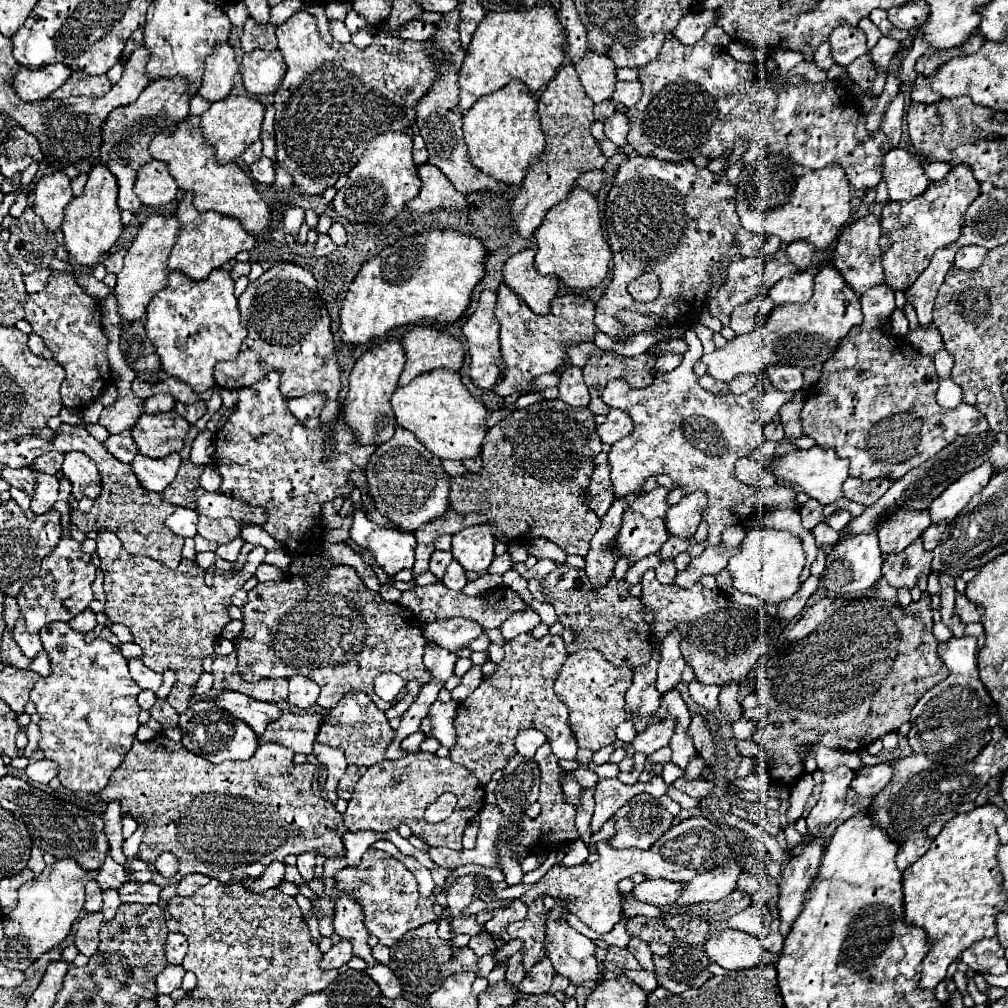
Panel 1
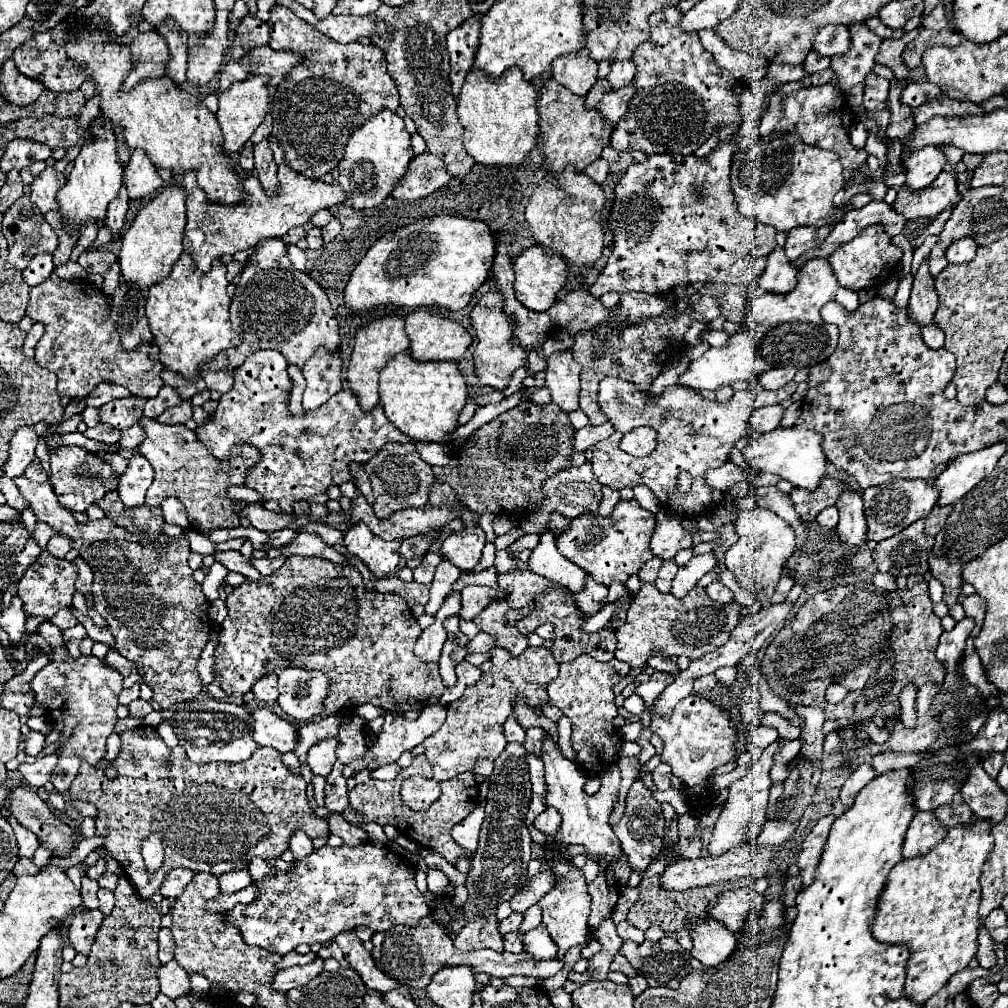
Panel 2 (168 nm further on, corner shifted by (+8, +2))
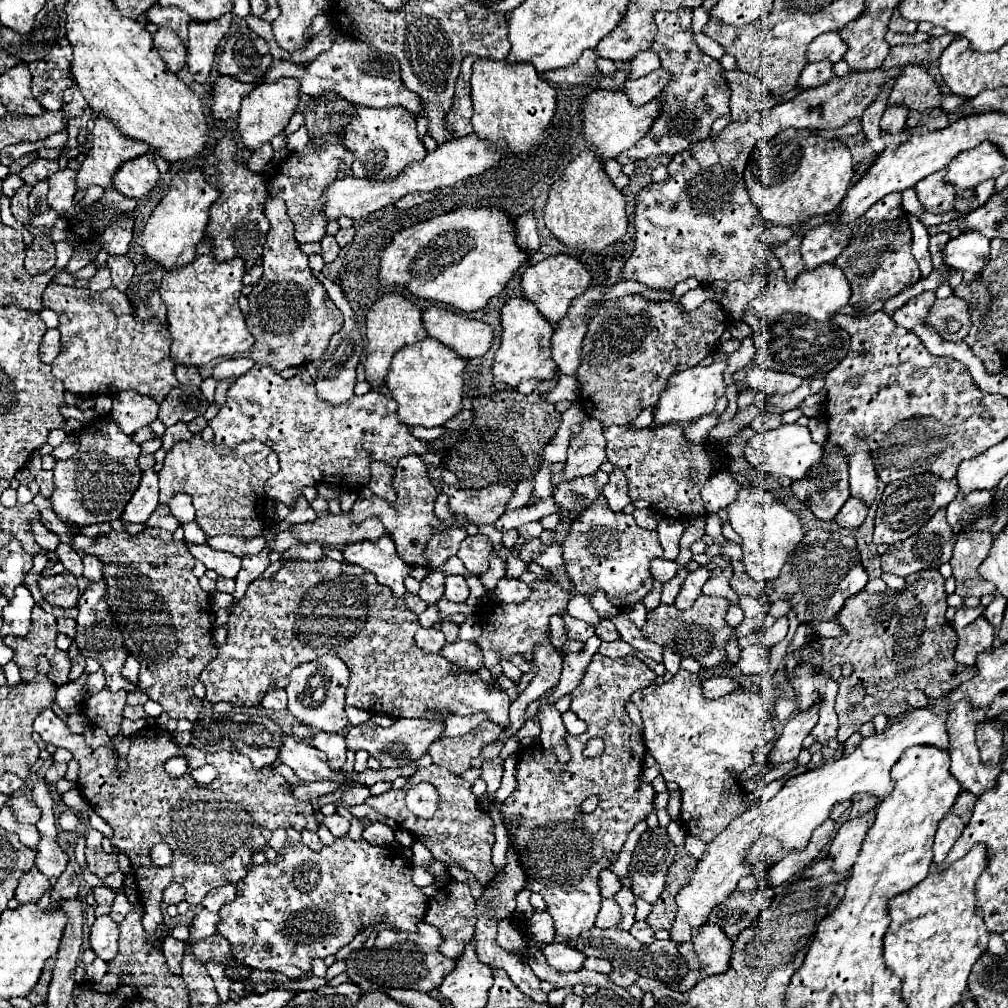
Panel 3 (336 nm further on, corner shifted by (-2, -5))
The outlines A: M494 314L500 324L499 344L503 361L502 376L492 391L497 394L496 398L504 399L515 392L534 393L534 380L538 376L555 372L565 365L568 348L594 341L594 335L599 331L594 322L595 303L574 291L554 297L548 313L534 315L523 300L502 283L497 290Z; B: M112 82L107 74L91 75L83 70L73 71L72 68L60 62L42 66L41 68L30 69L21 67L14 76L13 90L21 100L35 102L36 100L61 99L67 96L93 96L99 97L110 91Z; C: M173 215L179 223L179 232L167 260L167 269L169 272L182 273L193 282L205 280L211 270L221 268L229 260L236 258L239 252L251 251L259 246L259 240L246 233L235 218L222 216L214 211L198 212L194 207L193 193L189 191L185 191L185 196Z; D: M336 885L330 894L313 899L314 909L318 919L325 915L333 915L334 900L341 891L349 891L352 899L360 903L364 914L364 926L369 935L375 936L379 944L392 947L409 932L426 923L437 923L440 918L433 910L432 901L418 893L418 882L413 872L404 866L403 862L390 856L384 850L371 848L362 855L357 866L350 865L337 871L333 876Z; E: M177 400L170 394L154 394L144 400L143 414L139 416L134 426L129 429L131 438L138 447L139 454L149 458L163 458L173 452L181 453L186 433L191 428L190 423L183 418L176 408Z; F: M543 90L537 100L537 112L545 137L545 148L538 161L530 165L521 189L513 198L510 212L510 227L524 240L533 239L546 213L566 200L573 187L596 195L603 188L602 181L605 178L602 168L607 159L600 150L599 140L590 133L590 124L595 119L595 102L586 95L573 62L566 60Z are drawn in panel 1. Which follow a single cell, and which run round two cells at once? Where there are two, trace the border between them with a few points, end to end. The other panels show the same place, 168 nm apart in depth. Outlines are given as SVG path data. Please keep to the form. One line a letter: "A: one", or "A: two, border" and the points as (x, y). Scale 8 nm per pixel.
A: one
B: two, border (73, 71), (62, 84), (49, 98)
C: one
D: one
E: two, border (175, 408), (156, 413), (145, 412)
F: two, border (601, 170), (591, 169), (582, 173), (573, 182), (573, 186)

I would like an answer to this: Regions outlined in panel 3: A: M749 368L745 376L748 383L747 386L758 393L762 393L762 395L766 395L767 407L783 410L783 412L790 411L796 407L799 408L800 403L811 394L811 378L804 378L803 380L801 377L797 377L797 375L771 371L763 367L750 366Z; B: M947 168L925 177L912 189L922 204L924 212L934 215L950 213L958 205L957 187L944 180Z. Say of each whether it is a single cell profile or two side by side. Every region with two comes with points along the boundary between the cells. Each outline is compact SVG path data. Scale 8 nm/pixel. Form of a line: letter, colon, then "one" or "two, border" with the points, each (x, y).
A: two, border (802, 379), (801, 383), (791, 392), (783, 395), (772, 395), (767, 398)
B: one

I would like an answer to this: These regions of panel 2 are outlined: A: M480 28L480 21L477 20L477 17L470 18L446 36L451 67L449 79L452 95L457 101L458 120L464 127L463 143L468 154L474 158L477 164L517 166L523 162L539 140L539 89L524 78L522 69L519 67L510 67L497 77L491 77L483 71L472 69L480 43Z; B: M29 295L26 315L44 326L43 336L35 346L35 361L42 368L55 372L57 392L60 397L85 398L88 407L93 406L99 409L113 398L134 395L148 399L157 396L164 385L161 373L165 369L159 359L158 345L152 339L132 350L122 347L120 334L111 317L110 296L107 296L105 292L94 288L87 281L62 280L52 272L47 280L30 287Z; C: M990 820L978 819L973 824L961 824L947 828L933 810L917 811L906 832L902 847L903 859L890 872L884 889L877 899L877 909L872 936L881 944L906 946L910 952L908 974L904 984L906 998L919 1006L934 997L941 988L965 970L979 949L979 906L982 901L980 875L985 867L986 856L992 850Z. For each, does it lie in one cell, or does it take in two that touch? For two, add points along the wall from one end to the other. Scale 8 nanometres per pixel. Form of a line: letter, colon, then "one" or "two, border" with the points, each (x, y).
A: two, border (471, 68), (465, 74), (457, 100)
B: two, border (131, 394), (123, 385), (102, 381), (89, 392), (86, 398)
C: two, border (949, 828), (945, 838), (928, 853), (919, 857), (903, 859)

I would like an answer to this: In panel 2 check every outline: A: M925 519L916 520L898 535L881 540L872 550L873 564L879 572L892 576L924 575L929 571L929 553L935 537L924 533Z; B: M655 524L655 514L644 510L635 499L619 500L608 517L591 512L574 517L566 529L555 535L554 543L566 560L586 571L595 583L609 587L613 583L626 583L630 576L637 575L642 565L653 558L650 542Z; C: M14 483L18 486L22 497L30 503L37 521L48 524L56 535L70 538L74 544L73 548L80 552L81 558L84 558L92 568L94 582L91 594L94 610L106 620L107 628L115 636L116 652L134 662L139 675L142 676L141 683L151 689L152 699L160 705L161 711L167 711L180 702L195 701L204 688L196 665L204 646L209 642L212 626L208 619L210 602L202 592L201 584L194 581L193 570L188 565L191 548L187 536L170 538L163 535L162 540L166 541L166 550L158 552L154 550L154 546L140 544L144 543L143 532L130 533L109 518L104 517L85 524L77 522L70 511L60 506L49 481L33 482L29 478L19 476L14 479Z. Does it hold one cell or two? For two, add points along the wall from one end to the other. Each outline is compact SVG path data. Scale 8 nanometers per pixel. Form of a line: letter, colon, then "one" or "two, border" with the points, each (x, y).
A: one
B: one
C: one

